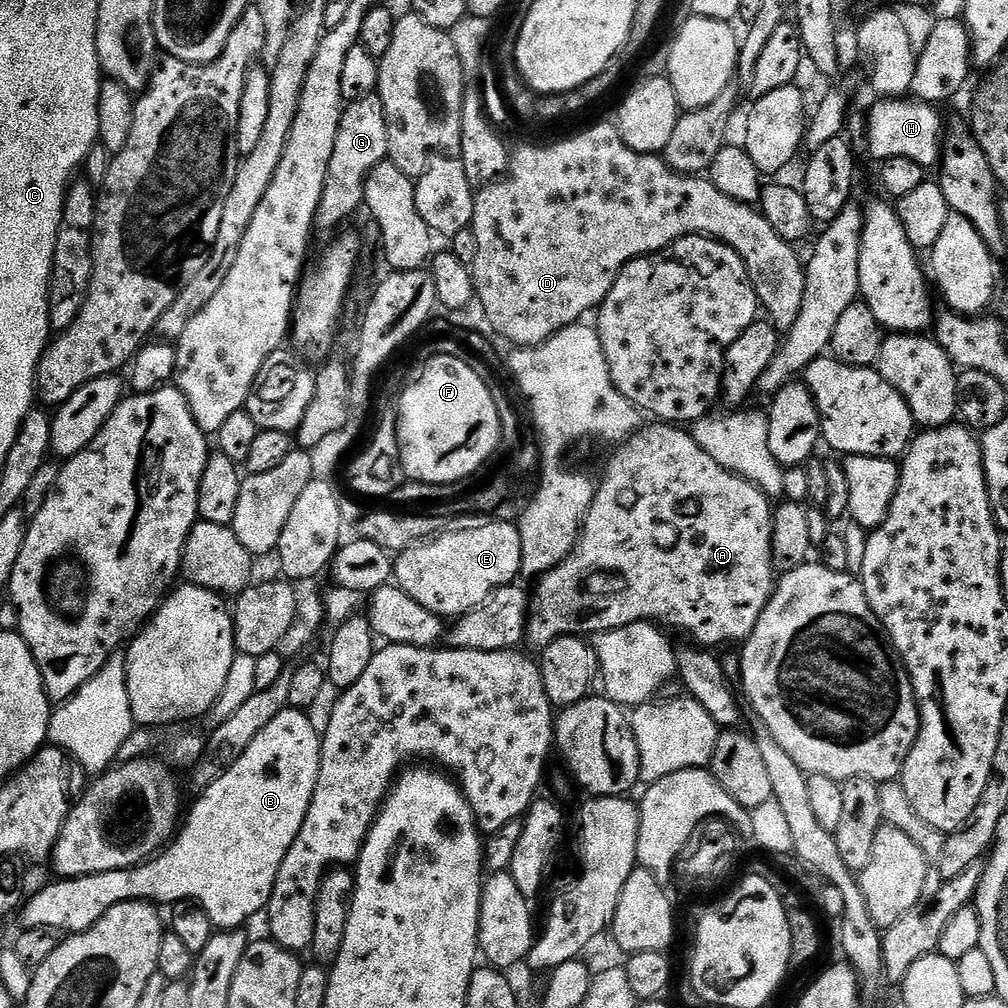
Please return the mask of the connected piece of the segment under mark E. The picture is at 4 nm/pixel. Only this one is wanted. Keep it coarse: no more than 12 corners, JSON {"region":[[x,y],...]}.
{"region":[[515,523],[425,540],[394,560],[394,583],[459,618],[520,576]]}

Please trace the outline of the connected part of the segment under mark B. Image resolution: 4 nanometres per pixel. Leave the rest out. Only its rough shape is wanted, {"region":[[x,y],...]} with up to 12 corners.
{"region":[[285,708],[159,854],[53,879],[24,928],[84,932],[122,902],[267,909],[318,782],[321,733]]}

